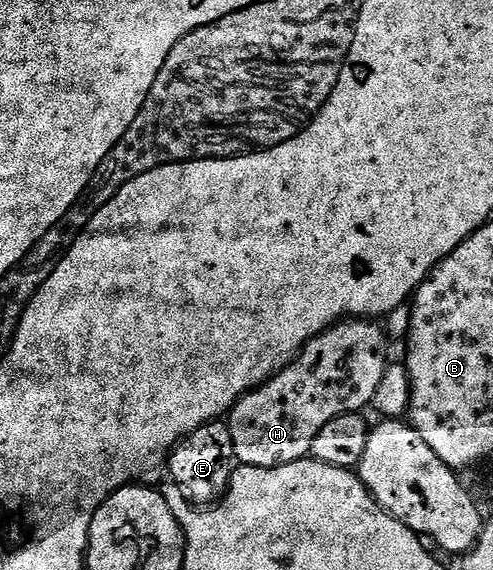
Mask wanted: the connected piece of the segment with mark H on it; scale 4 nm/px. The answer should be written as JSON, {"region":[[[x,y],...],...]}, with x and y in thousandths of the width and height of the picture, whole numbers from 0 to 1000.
{"region":[[[716,556],[706,563],[675,568],[675,572],[665,574],[653,588],[641,588],[641,591],[602,621],[600,630],[590,632],[554,665],[542,667],[531,679],[521,679],[515,686],[501,688],[499,693],[473,712],[473,719],[467,721],[460,730],[460,740],[465,744],[465,758],[469,760],[469,781],[477,781],[477,802],[487,818],[564,819],[566,816],[582,816],[590,809],[606,809],[609,805],[621,804],[621,800],[627,798],[627,789],[639,774],[639,767],[647,767],[647,753],[655,753],[655,746],[663,746],[663,739],[671,739],[680,732],[702,728],[714,721],[726,725],[738,723],[742,719],[738,714],[742,712],[742,716],[746,716],[751,709],[755,709],[769,672],[777,667],[781,646],[793,630],[789,628],[789,595],[781,589],[783,575],[779,572],[773,575],[765,567],[771,565]]]}

